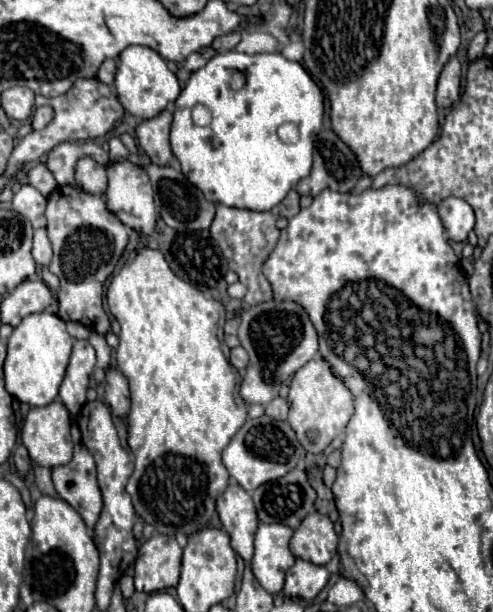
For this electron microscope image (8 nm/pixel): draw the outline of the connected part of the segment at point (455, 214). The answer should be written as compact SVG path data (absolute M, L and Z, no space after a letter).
M446 198L438 204L438 212L448 238L454 242L466 242L468 232L474 228L474 212L470 204L460 198Z

